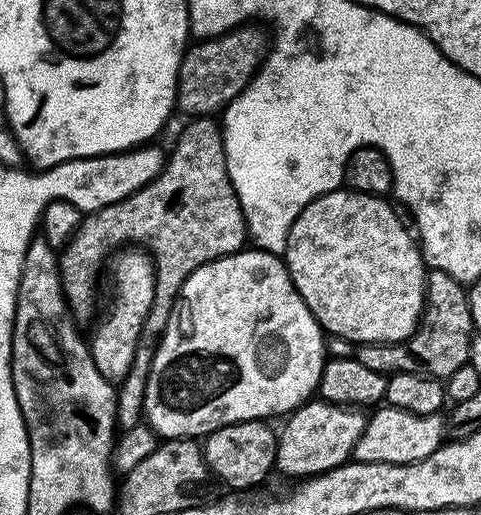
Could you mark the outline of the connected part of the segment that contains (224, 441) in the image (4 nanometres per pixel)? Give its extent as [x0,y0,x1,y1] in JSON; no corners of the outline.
[201,419,278,493]

